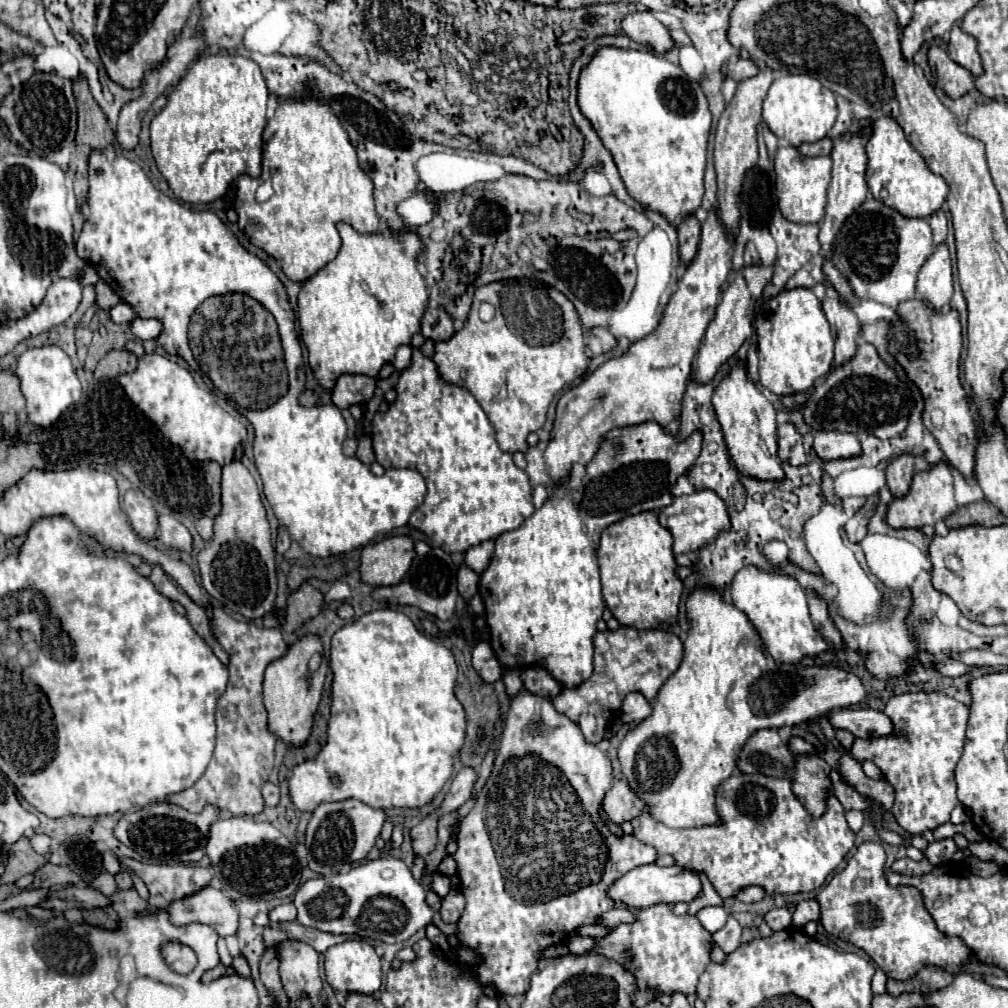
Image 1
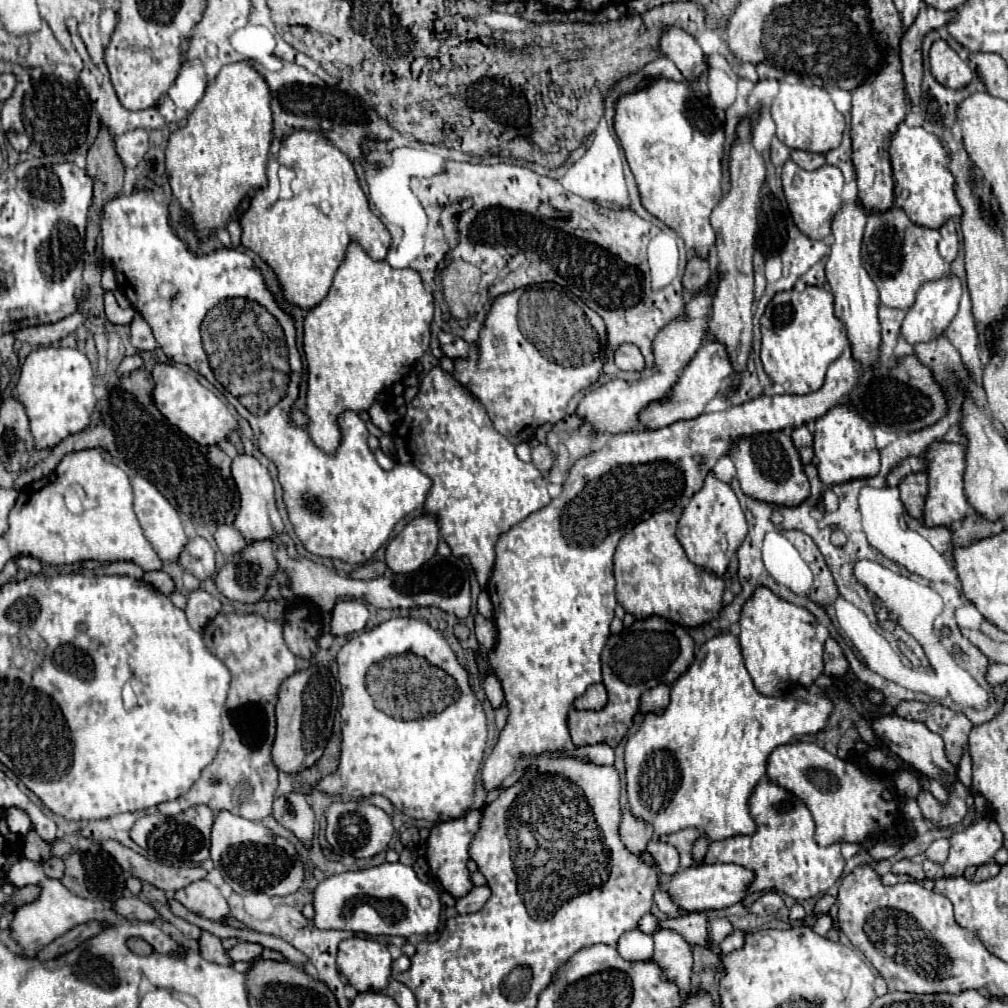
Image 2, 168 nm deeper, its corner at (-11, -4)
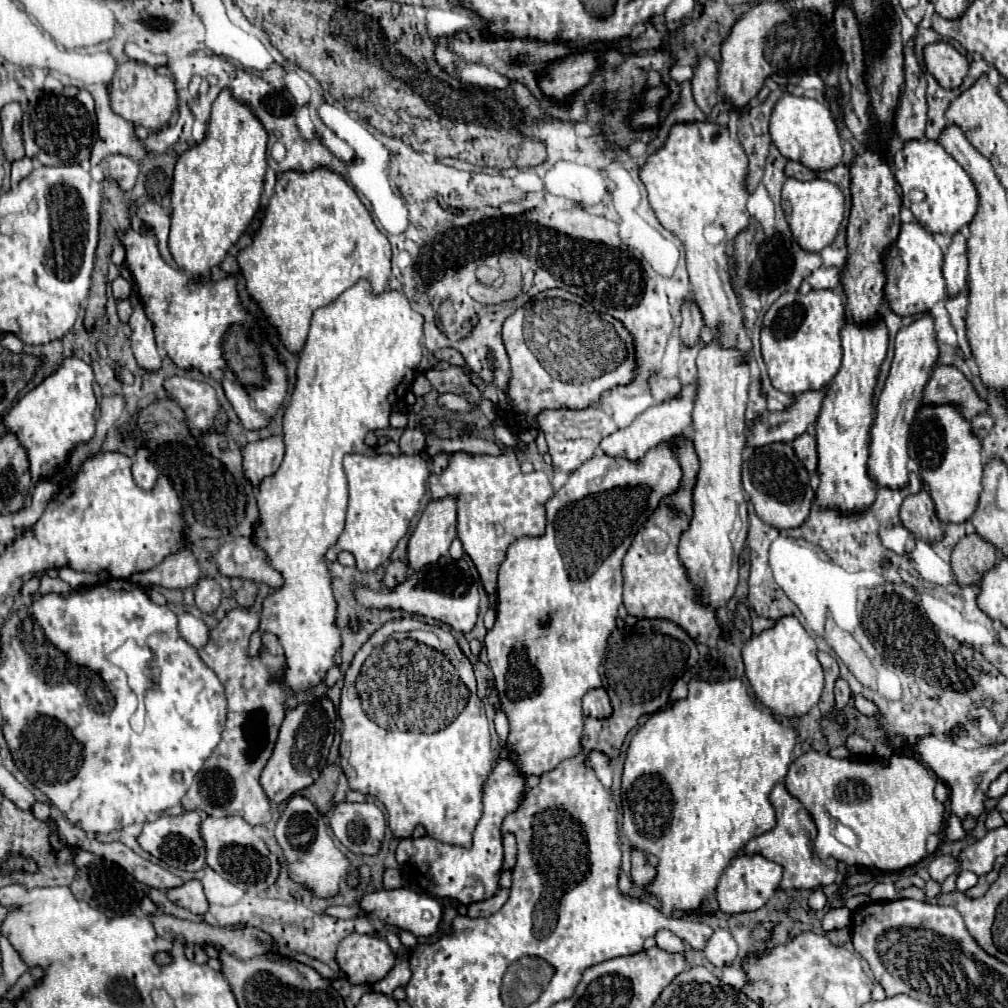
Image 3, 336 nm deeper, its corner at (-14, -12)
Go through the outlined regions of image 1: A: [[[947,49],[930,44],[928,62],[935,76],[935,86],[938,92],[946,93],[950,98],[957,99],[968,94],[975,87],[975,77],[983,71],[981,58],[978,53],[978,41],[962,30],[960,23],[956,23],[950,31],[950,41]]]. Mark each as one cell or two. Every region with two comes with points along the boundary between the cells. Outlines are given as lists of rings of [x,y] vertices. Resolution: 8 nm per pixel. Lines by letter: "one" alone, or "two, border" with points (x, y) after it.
A: two, border (947, 49), (947, 55), (953, 61), (965, 67), (974, 77)

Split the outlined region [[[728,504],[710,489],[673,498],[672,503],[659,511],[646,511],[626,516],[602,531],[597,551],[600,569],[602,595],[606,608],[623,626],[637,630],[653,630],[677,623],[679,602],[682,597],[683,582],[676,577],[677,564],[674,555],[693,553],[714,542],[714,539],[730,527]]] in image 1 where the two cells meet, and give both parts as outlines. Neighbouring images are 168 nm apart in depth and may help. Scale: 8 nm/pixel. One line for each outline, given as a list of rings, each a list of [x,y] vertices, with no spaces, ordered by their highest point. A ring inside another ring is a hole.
[[[704,489],[680,496],[680,498],[673,498],[669,506],[657,511],[657,515],[659,524],[672,534],[673,554],[681,555],[693,553],[706,544],[714,542],[720,531],[729,528],[728,510],[728,504],[722,501],[716,493],[710,489]]]
[[[657,511],[626,516],[602,531],[597,551],[606,608],[623,626],[653,630],[677,623],[683,582],[676,577],[672,534],[661,526]]]

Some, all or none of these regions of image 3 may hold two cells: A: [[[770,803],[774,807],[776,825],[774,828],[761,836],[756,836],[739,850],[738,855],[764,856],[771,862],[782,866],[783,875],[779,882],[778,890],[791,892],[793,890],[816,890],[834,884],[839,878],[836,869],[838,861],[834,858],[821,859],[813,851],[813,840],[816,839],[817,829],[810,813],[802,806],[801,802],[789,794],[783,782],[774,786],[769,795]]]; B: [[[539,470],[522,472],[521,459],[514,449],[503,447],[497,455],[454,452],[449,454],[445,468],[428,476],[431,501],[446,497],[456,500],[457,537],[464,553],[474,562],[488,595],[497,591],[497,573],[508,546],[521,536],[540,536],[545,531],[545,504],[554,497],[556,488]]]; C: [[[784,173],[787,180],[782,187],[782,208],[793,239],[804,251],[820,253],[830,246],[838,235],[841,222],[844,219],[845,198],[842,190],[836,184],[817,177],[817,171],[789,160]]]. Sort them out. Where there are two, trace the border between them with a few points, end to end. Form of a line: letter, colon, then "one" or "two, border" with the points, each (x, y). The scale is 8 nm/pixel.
A: one
B: one
C: two, border (787, 177), (793, 176), (802, 180), (816, 177)

